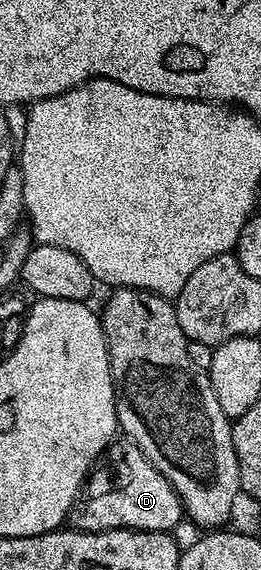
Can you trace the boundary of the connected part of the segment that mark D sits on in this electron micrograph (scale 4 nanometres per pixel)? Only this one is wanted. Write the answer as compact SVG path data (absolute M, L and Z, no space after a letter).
M127 441L120 442L115 447L124 470L124 484L94 496L85 505L79 530L85 535L164 535L171 529L172 522L177 522L184 508L178 493L136 446Z

